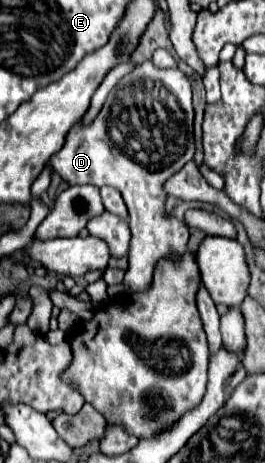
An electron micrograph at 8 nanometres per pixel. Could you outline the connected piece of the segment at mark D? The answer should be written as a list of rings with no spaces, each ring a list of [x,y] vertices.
[[[144,63],[142,67],[146,67],[142,69],[142,77],[150,77],[164,83],[164,87],[178,99],[180,103],[178,117],[170,115],[166,121],[158,121],[156,125],[150,125],[148,121],[150,111],[146,111],[142,105],[136,105],[136,103],[130,103],[130,105],[122,103],[124,87],[132,83],[132,81],[122,81],[110,93],[104,109],[98,113],[92,125],[82,127],[82,121],[76,123],[74,129],[68,133],[64,147],[50,159],[54,171],[62,179],[66,179],[70,185],[90,183],[100,187],[102,183],[102,185],[116,187],[122,193],[130,213],[130,231],[132,231],[130,253],[128,253],[130,267],[124,275],[124,285],[128,287],[130,293],[142,293],[148,289],[158,261],[180,259],[186,253],[188,227],[186,223],[166,213],[164,209],[166,195],[162,185],[164,185],[164,179],[180,171],[184,163],[190,161],[194,155],[194,135],[192,135],[194,111],[192,111],[192,89],[190,89],[188,77],[178,67],[156,69],[150,63]]]

